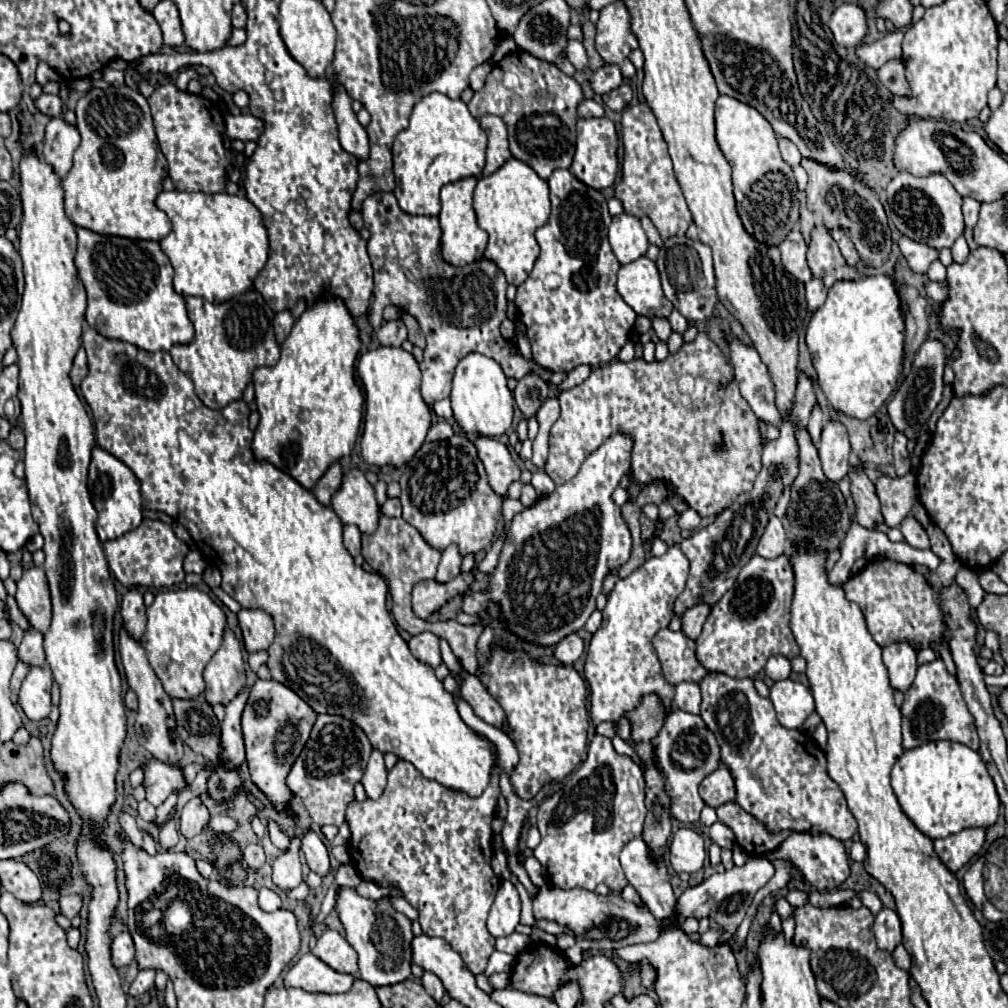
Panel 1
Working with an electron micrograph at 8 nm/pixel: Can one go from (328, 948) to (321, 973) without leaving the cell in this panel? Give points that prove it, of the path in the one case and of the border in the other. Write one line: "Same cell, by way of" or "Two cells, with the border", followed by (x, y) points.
Two cells, with the border (311, 952), (319, 960), (327, 964), (327, 966), (333, 968), (333, 970), (352, 974), (356, 977)

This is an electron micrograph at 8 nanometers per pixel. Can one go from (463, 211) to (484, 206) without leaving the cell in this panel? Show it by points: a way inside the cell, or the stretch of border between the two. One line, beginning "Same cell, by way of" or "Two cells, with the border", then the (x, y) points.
Two cells, with the border (478, 179), (477, 187), (475, 188), (473, 196), (473, 208), (476, 212), (478, 225), (488, 234), (488, 244), (487, 249), (484, 253), (484, 257)

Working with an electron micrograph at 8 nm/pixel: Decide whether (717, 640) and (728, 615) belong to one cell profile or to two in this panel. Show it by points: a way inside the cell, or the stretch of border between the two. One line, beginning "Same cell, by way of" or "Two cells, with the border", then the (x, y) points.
Same cell, by way of (718, 626)

